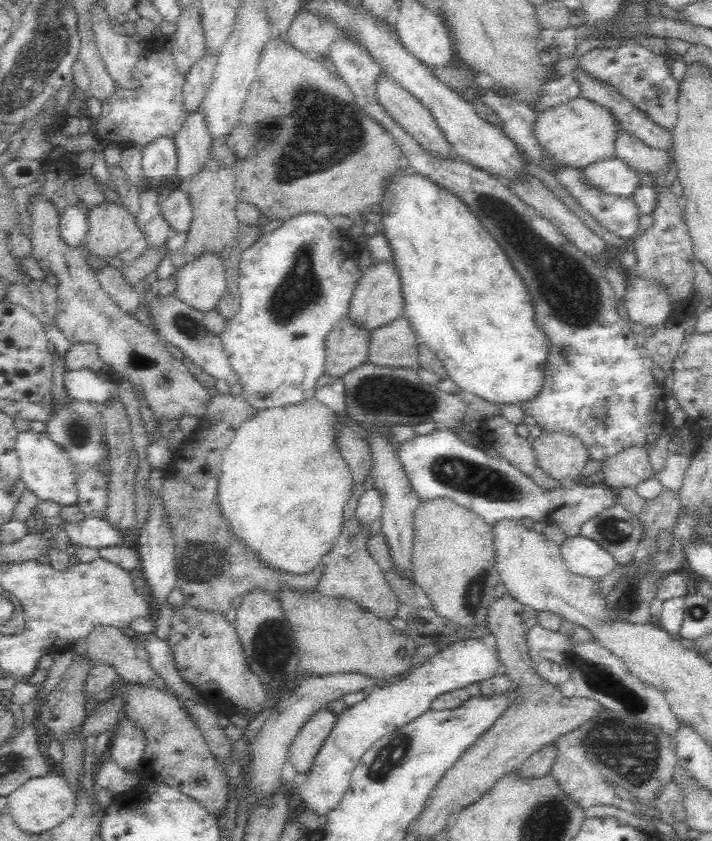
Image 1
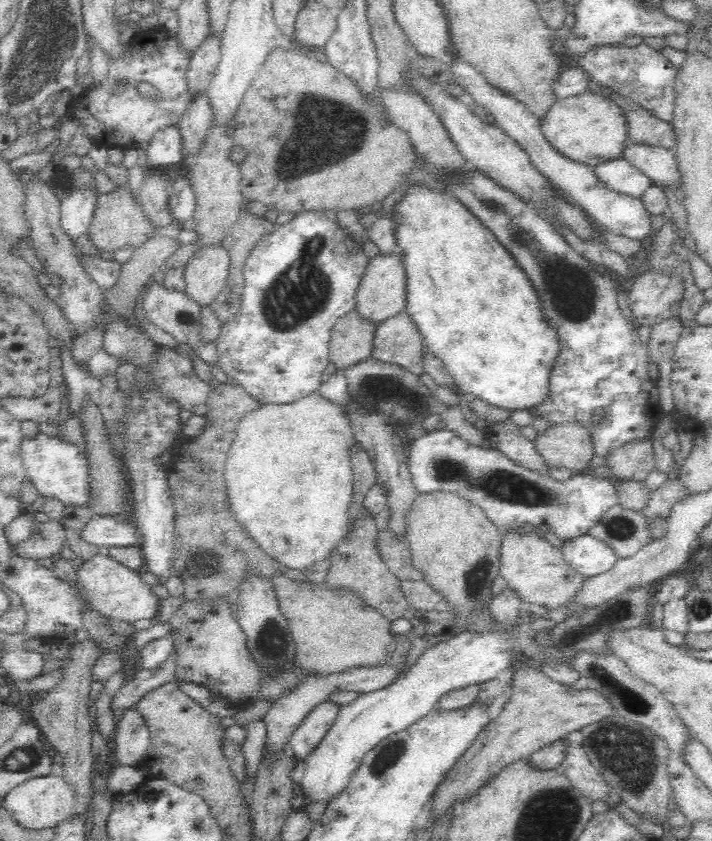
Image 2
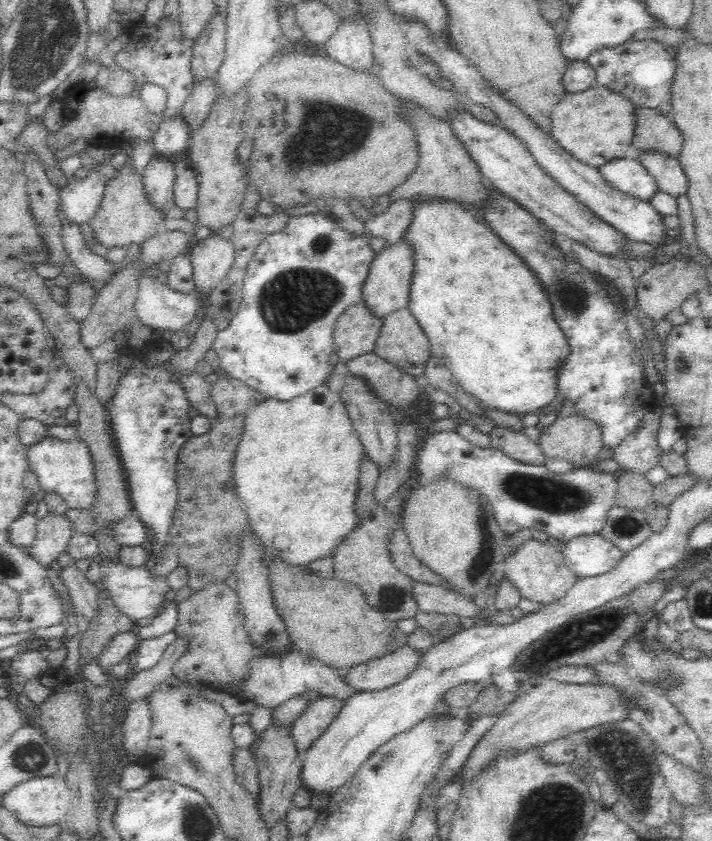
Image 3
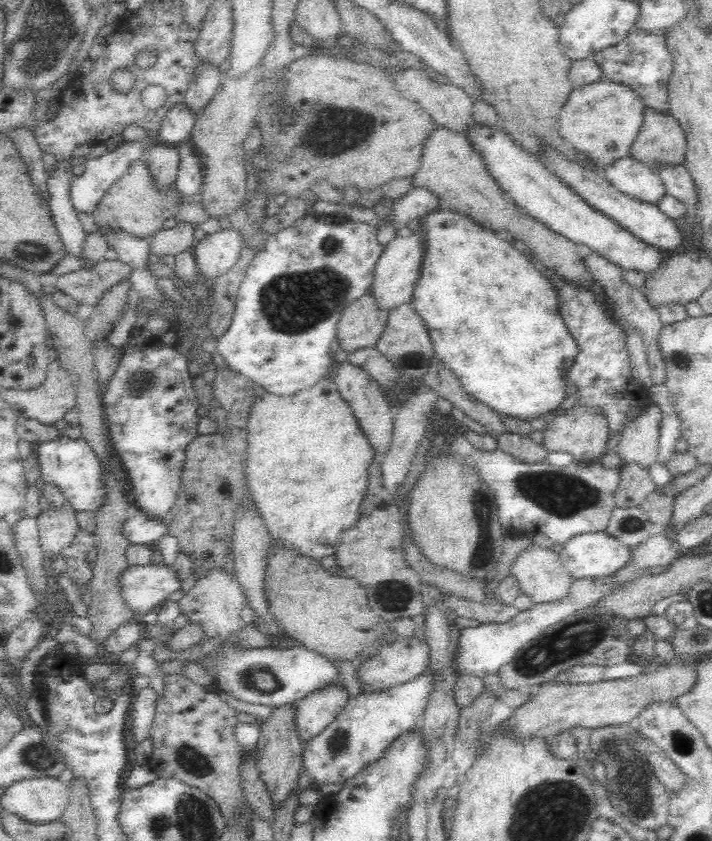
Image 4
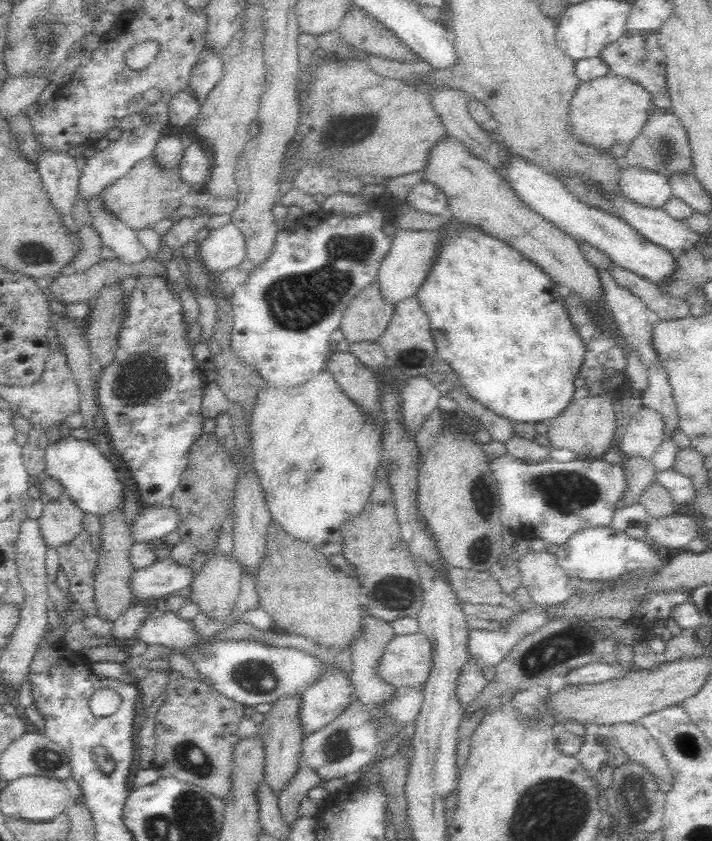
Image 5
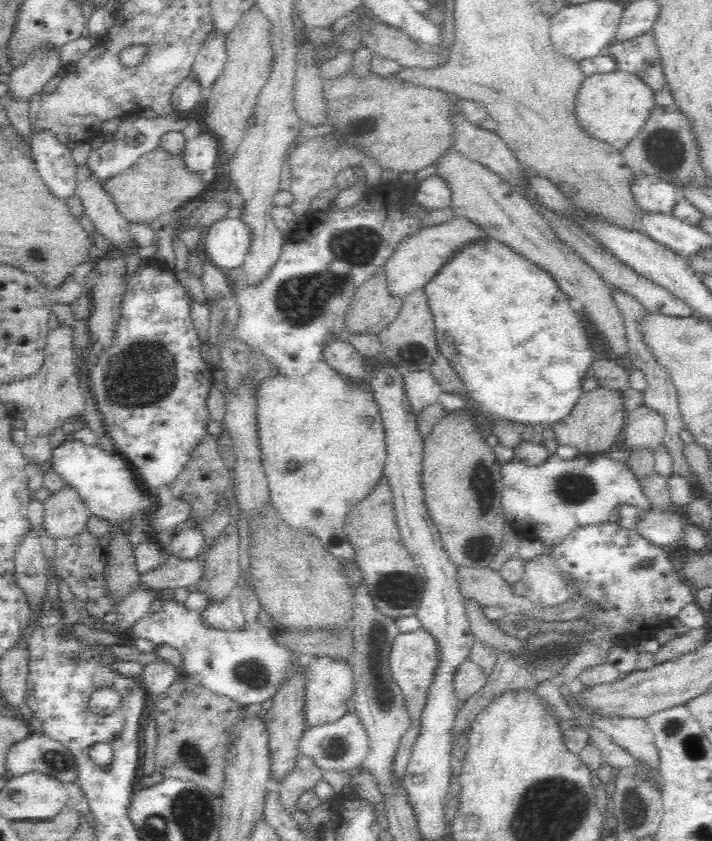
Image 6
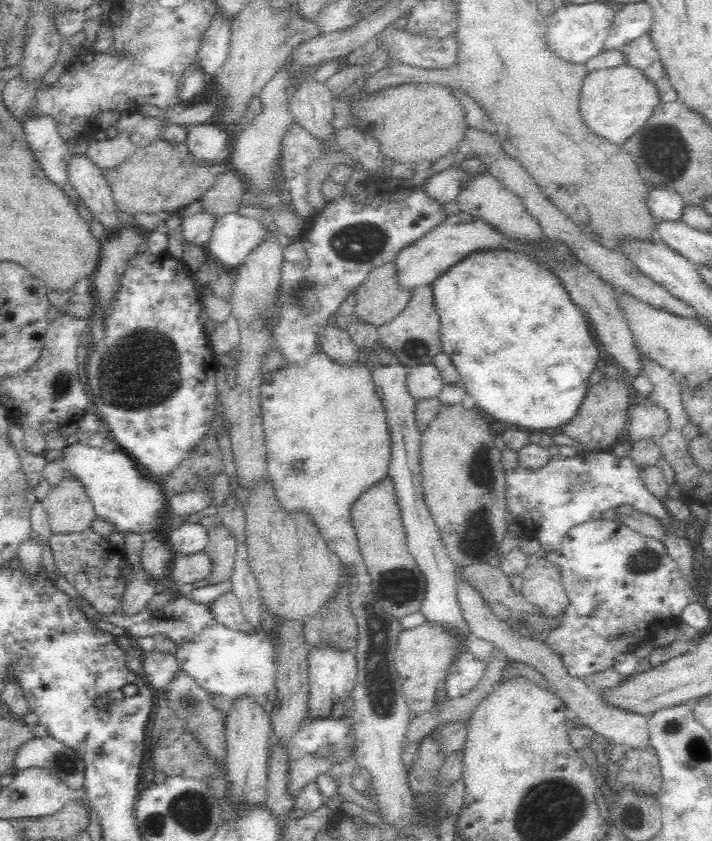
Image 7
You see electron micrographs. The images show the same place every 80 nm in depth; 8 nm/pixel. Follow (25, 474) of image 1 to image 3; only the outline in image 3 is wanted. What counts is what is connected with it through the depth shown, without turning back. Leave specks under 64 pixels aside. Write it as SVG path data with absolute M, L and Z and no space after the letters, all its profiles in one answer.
M50 436L26 447L28 469L39 479L39 487L44 491L54 490L67 502L68 508L89 510L95 503L96 485L94 460L88 446L79 438L59 440Z

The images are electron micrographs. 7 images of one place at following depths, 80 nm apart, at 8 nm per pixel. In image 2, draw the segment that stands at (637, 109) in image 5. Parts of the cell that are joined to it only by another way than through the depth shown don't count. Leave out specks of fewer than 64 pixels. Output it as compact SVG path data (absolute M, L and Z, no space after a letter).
M588 90L558 98L556 104L548 110L541 127L556 150L572 157L576 162L593 167L608 160L622 158L624 150L629 146L628 119L624 115L624 107L600 91Z

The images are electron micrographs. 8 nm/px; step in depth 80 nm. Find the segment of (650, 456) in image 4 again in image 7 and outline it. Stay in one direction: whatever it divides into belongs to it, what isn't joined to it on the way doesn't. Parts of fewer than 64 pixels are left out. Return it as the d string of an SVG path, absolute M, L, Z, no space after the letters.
M650 396L641 397L628 410L629 421L625 436L632 442L642 438L661 438L669 430L667 410Z

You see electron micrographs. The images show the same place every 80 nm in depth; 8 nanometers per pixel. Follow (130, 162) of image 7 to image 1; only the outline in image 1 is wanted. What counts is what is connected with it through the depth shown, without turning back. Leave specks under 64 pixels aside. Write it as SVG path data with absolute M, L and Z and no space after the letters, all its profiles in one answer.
M104 199L100 204L91 206L89 230L82 242L82 250L100 258L128 251L133 242L146 238L144 229L140 228L136 220L137 217L118 202Z

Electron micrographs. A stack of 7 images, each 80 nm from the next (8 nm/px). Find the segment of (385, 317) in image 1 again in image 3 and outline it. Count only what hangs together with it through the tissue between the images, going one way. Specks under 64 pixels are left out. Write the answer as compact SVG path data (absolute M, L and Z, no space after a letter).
M402 238L386 245L376 256L368 278L364 282L363 298L368 309L379 317L384 317L396 309L407 307L410 298L412 274L415 272L415 248L410 240Z

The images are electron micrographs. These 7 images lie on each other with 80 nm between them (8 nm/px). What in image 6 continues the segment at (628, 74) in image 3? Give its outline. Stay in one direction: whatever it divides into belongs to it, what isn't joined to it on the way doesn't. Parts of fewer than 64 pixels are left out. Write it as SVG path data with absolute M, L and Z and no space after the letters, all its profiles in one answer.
M652 31L632 40L610 43L604 52L616 57L618 70L627 70L643 78L654 91L656 105L673 106L674 97L663 74L661 56Z

